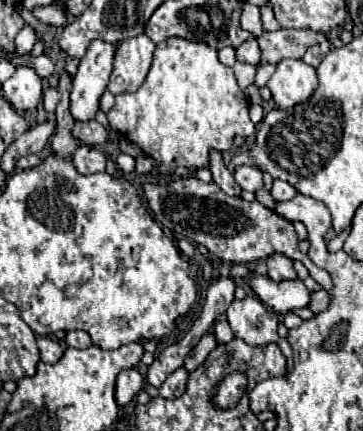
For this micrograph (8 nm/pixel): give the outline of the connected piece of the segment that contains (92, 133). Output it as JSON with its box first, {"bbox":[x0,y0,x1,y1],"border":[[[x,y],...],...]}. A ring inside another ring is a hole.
{"bbox":[72,121,108,145],"border":[[[76,121],[72,133],[76,139],[84,141],[86,145],[102,145],[108,141],[108,131],[98,121],[88,121],[88,123]]]}

